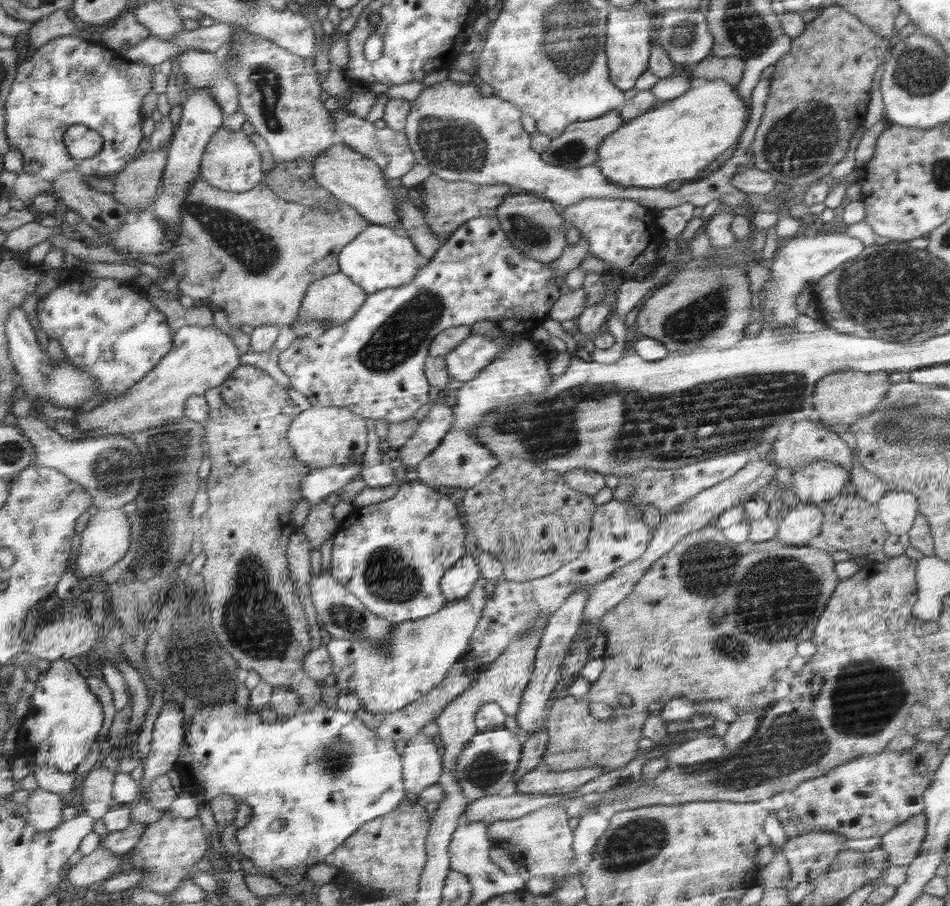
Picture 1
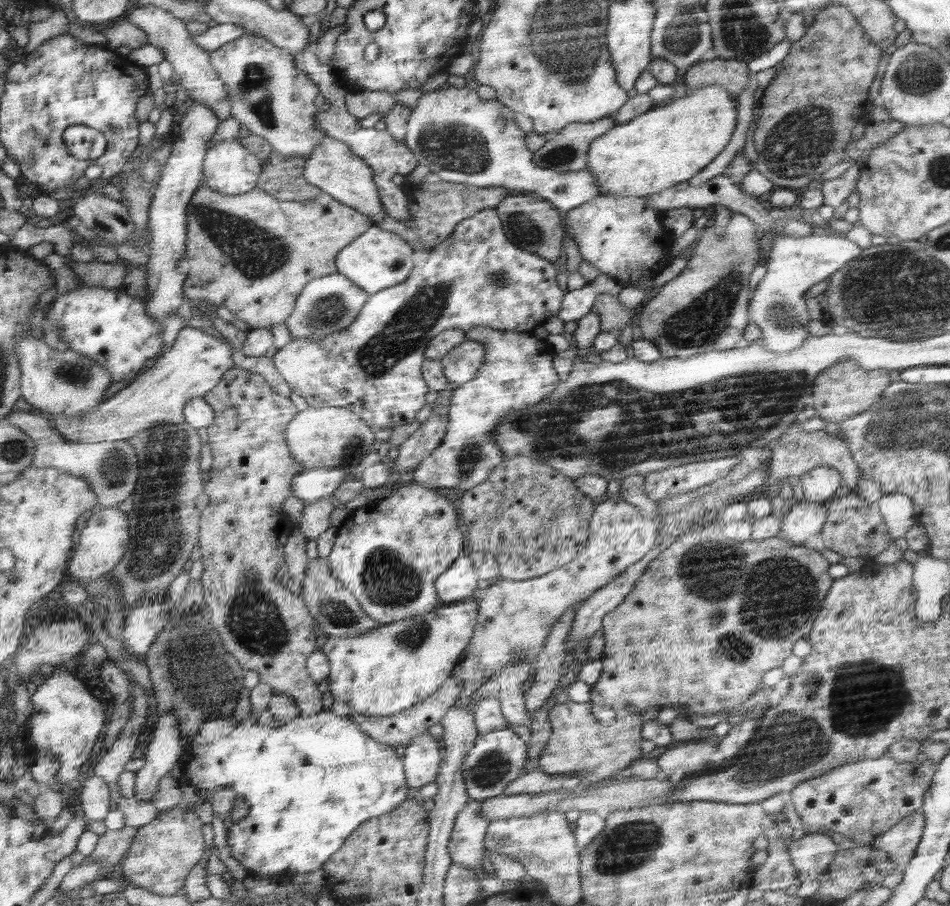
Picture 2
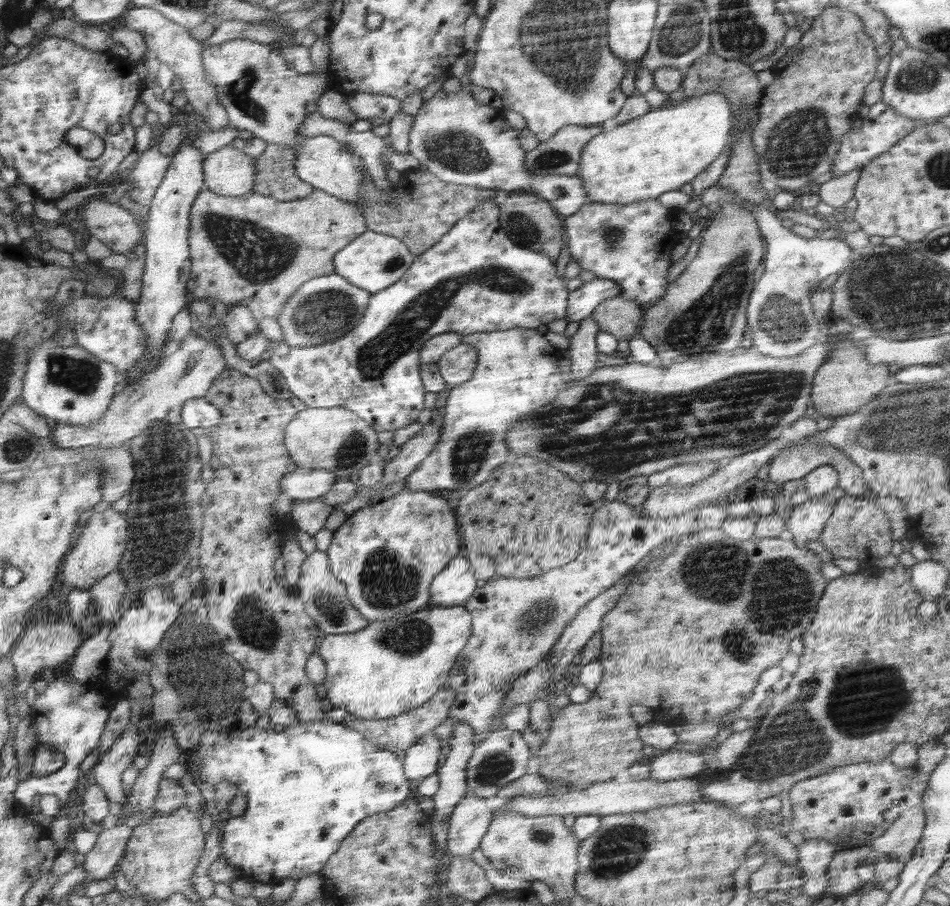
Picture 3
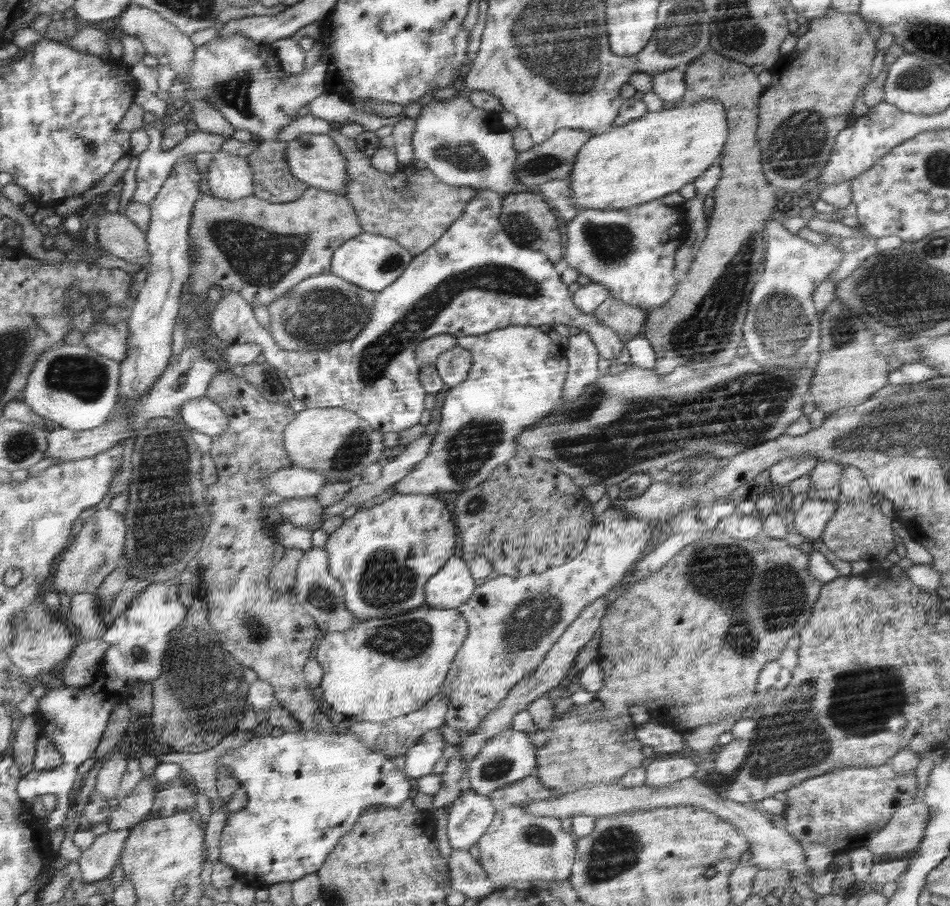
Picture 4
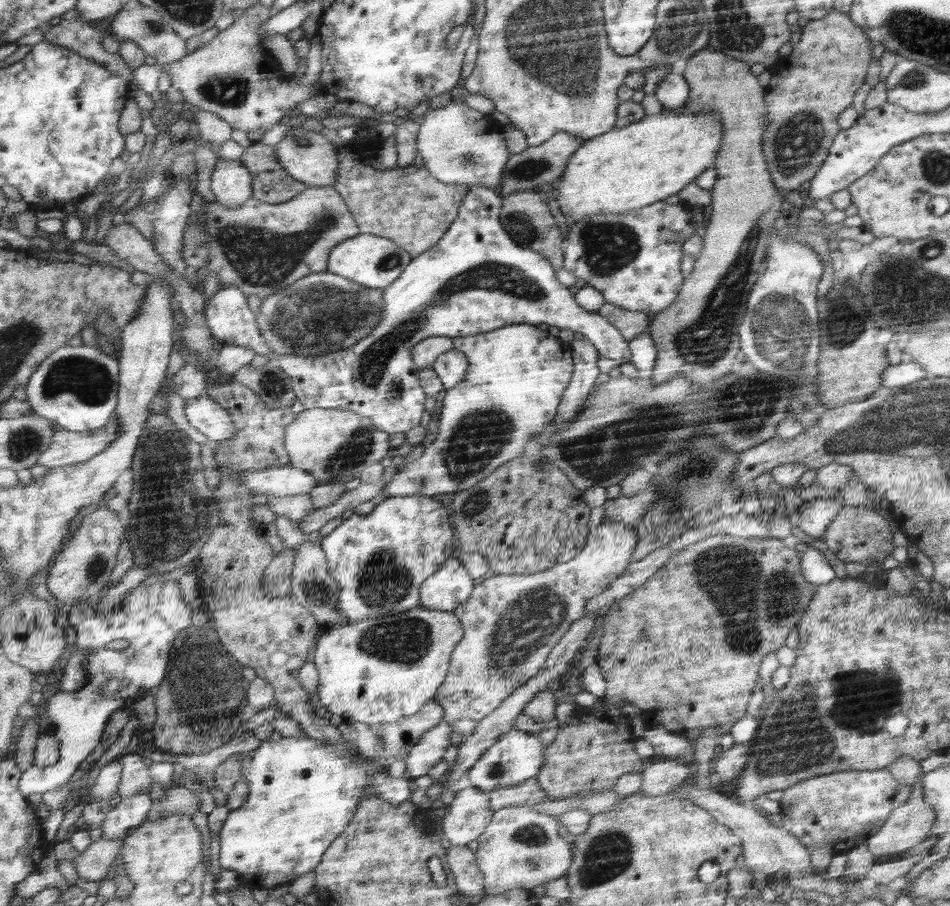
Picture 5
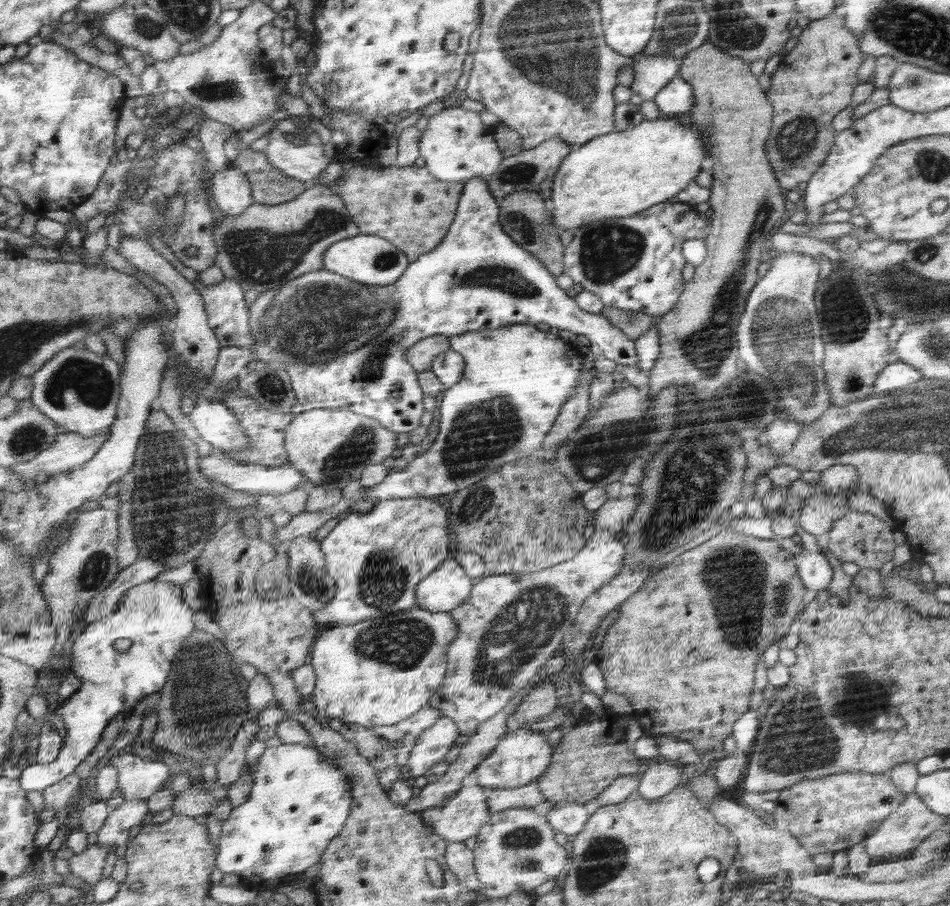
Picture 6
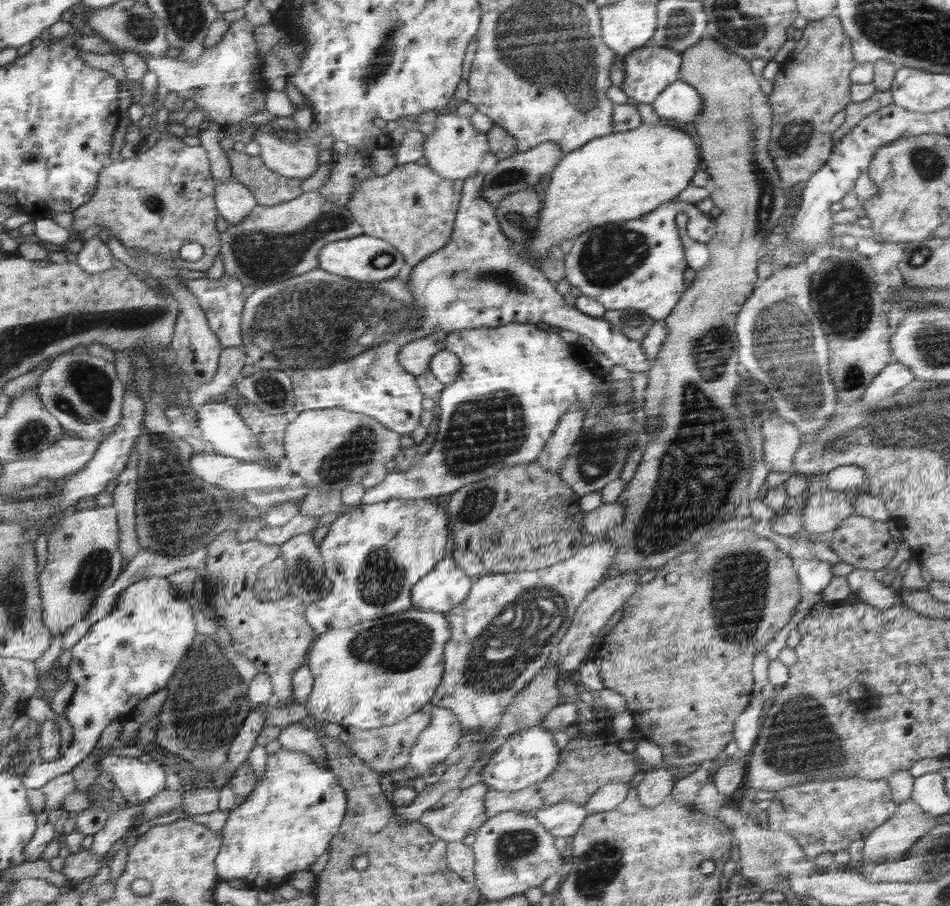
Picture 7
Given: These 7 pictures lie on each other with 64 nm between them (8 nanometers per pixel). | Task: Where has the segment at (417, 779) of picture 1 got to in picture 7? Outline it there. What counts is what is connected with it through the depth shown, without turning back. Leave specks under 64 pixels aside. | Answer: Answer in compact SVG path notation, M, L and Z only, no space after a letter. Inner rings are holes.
M428 702L419 712L429 712L431 719L411 748L409 765L413 768L411 775L416 776L428 768L434 768L434 764L455 752L463 727L455 712L448 707L434 706Z

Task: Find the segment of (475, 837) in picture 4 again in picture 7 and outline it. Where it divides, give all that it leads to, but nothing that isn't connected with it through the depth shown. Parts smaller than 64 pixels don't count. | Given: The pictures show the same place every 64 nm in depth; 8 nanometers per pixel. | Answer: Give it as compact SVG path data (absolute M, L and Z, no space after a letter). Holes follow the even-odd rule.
M482 782L462 789L461 795L453 802L438 809L430 808L418 821L428 827L432 835L447 843L462 841L489 819L484 807L484 795L489 790L490 787Z

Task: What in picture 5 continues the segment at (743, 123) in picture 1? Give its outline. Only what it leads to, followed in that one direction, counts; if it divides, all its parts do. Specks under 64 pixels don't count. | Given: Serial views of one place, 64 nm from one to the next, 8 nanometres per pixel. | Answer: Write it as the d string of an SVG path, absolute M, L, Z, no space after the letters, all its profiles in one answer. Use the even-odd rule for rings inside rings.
M688 108L664 110L584 141L567 162L562 178L554 184L566 224L594 215L630 213L680 194L686 184L715 161L724 142L724 124L720 118L712 109L699 114L692 114Z

